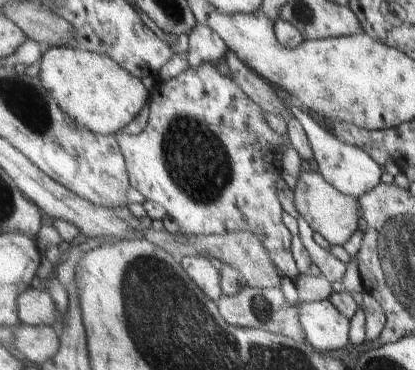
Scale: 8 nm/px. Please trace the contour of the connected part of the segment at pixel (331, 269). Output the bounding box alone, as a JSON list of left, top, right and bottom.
[299,217,348,283]

